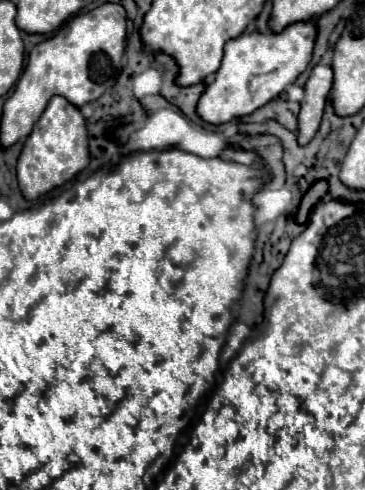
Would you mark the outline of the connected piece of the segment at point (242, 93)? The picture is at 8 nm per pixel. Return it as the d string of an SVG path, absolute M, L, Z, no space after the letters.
M297 22L279 34L253 32L229 40L225 44L221 68L215 72L213 82L207 84L203 96L197 102L197 114L205 122L219 126L233 118L249 116L269 100L281 96L281 92L309 66L315 34L317 28L313 22Z

